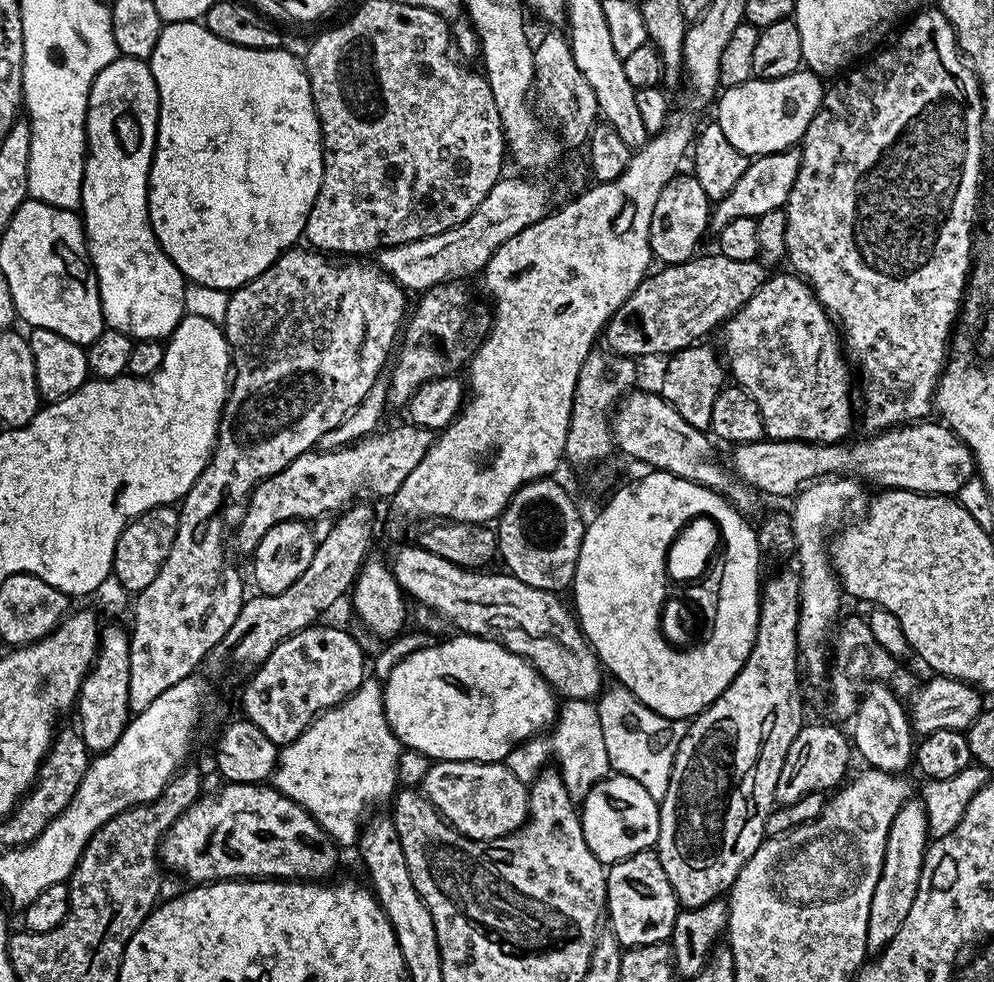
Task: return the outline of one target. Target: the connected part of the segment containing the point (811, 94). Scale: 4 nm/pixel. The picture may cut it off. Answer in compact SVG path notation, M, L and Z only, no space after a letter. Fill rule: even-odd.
M801 68L786 78L758 79L753 77L746 83L723 89L718 96L718 108L715 123L724 131L728 142L739 152L747 154L750 158L764 156L766 154L778 153L795 147L804 137L806 129L809 128L814 114L820 109L826 91L823 79L815 72L807 68Z

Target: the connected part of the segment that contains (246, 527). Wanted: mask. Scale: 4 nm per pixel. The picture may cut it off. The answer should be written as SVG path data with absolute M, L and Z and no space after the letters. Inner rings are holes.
M411 422L403 423L389 432L377 430L349 447L304 452L278 474L261 480L253 488L244 515L240 517L235 529L234 544L236 540L237 550L255 553L258 542L262 542L264 535L275 524L287 520L312 522L315 516L324 516L327 512L339 513L359 497L356 495L363 488L369 488L376 496L395 497L396 491L402 482L406 482L414 466L426 458L434 439L433 429L418 428Z

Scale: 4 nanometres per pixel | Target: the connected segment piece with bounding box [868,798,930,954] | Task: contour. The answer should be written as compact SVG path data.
M910 798L894 814L894 822L888 831L886 854L878 886L874 886L874 898L870 898L870 922L868 923L868 951L876 954L898 934L910 906L914 906L914 894L918 894L918 882L922 878L924 855L928 853L930 833L928 815L923 799Z

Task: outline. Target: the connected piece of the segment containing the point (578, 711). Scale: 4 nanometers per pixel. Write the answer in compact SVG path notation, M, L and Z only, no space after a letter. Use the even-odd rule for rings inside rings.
M564 700L559 705L553 730L551 738L535 736L517 744L504 763L519 781L530 784L535 780L537 773L549 763L548 757L553 754L557 760L555 763L563 774L567 792L573 800L583 801L591 787L611 769L596 704L588 700Z

